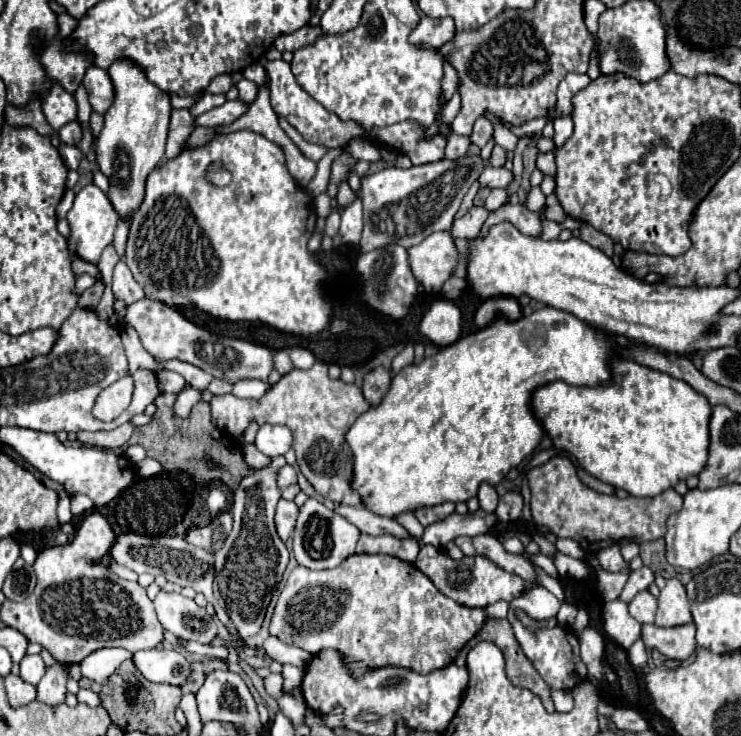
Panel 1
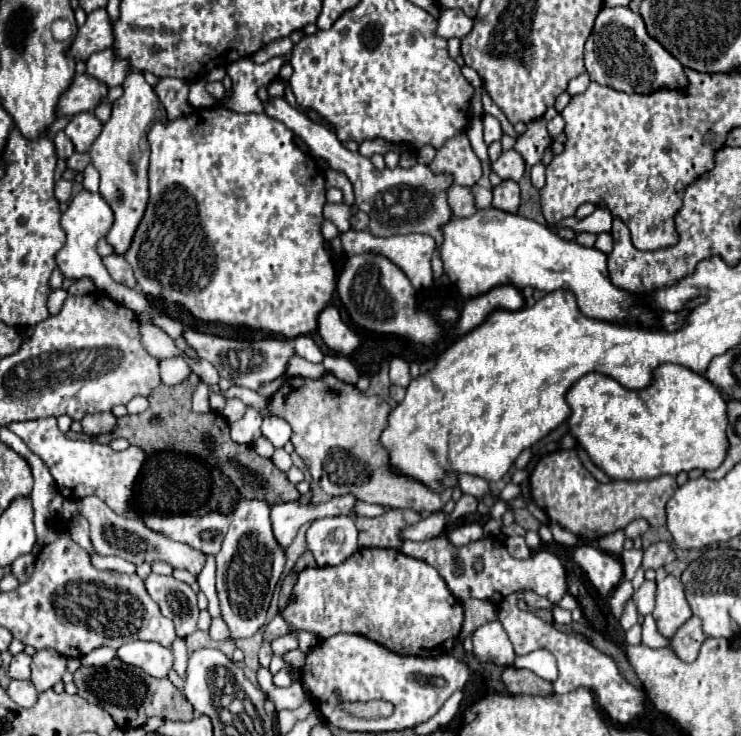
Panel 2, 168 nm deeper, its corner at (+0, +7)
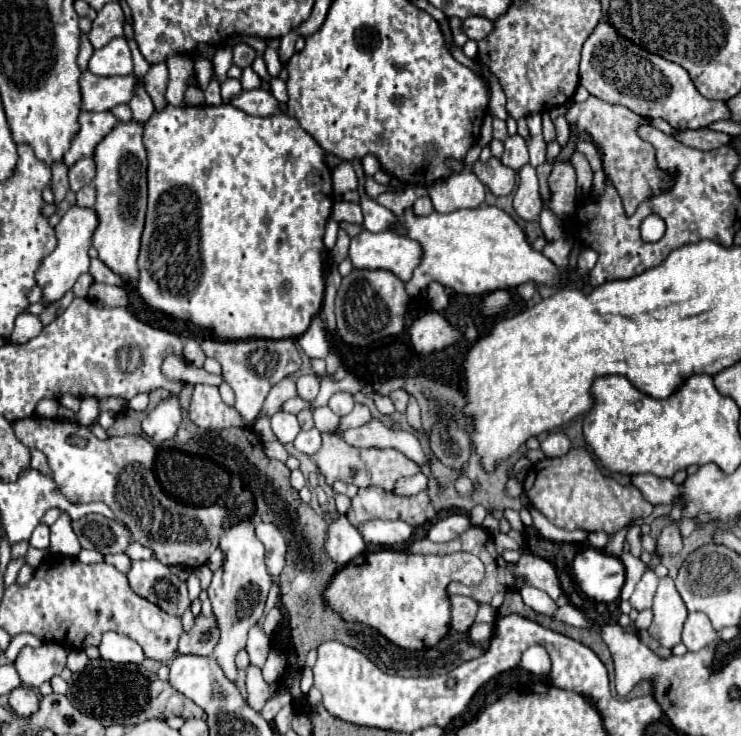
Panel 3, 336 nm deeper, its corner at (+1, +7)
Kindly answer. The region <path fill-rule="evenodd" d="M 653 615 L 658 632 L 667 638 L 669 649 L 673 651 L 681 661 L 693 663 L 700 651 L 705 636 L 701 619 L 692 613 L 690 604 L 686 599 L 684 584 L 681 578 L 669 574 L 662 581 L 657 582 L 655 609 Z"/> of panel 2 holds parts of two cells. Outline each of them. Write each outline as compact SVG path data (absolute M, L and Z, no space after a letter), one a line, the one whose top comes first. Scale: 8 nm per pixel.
M669 574L657 582L655 609L651 615L655 619L658 632L665 638L672 637L692 617L681 578Z
M693 614L686 623L679 627L672 637L667 638L667 641L669 649L673 651L681 661L693 663L706 638L707 636L704 634L701 619Z

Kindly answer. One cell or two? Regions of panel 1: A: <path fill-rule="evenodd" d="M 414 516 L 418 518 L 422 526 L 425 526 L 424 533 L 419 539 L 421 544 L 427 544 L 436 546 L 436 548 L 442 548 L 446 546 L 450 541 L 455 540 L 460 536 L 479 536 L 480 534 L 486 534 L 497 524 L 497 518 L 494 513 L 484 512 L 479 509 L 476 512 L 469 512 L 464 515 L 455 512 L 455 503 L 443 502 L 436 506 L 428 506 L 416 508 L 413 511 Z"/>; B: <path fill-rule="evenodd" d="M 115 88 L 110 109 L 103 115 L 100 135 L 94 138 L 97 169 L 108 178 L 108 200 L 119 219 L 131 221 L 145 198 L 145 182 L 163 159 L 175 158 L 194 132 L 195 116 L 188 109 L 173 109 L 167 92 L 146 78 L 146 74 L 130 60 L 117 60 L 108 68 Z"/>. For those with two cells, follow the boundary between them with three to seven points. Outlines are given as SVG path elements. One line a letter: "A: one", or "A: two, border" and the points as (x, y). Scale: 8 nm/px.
A: two, border (454, 512), (439, 520), (425, 526)
B: two, border (172, 108), (169, 113), (169, 124), (164, 149), (165, 158)

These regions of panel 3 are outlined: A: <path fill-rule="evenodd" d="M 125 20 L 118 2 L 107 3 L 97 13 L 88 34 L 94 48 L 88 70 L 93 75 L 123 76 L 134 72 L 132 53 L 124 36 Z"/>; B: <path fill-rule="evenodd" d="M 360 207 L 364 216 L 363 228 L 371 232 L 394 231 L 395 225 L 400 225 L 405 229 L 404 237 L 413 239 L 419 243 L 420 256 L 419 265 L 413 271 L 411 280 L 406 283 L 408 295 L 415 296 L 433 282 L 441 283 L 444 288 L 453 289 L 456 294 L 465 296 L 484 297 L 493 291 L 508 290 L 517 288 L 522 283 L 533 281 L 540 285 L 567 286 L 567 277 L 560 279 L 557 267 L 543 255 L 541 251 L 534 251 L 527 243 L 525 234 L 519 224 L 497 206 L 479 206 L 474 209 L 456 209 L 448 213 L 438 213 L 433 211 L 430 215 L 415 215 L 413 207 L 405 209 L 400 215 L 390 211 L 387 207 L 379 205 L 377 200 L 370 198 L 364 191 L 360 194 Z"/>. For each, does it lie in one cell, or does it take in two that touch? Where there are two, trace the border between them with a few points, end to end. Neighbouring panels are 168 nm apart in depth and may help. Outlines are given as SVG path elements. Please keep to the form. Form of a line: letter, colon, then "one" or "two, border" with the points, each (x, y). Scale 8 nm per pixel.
A: two, border (123, 36), (113, 37), (102, 46), (94, 49)
B: one

